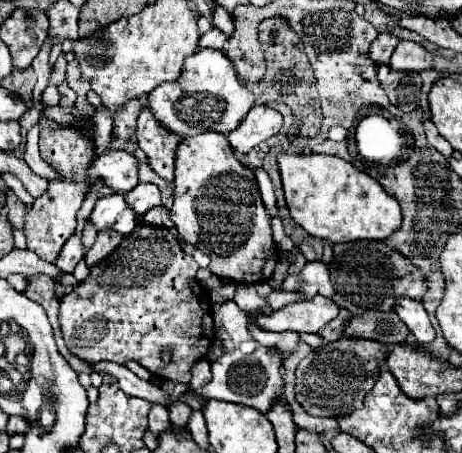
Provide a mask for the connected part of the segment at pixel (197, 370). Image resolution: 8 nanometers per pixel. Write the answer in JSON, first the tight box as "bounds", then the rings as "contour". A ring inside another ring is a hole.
{"bounds":[189,357,211,389],"contour":[[[207,357],[199,359],[195,365],[193,365],[193,371],[191,371],[193,379],[189,383],[191,389],[197,389],[201,385],[207,385],[207,381],[211,381],[211,363],[207,361]]]}

